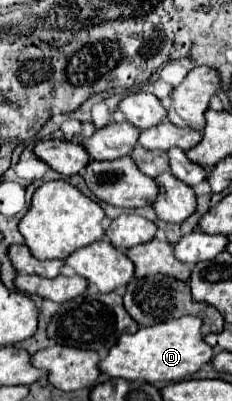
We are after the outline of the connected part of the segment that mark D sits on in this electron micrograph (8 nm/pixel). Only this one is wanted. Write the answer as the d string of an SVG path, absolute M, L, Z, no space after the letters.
M181 316L177 320L161 322L155 326L139 328L135 334L125 334L119 338L119 342L109 350L107 358L101 360L101 372L109 378L125 378L125 380L145 380L145 382L179 382L187 376L193 376L199 372L199 368L213 360L215 352L209 344L203 340L203 322L199 316Z

